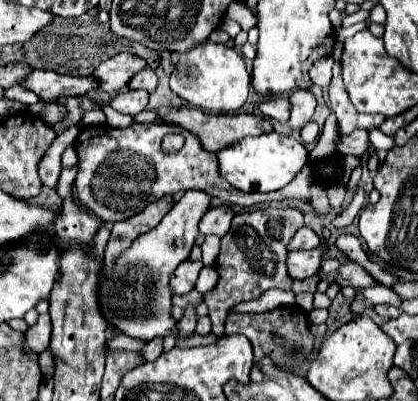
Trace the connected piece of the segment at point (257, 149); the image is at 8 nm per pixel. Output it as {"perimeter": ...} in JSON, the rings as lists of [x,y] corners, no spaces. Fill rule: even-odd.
{"perimeter":[[[278,132],[248,136],[240,140],[232,148],[224,148],[218,152],[218,168],[220,174],[242,192],[274,192],[284,188],[296,178],[296,174],[308,164],[308,150],[302,140],[292,136],[282,136]]]}

